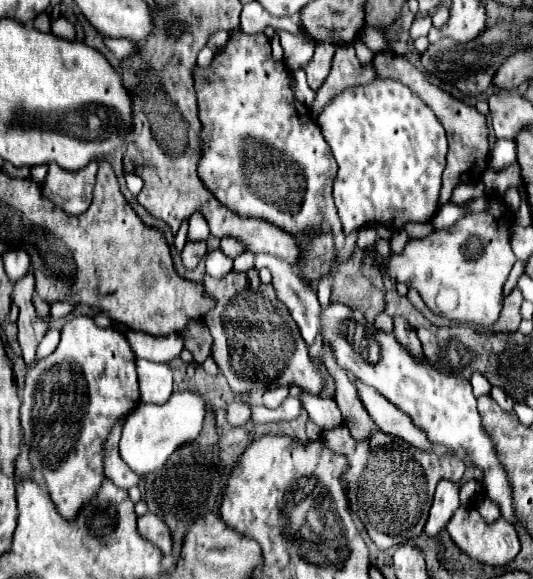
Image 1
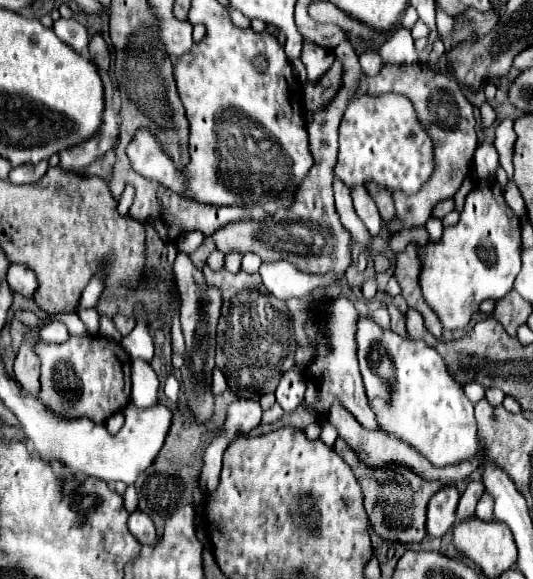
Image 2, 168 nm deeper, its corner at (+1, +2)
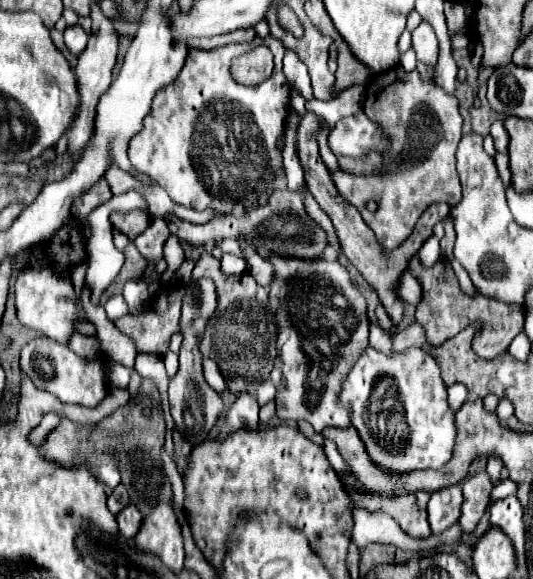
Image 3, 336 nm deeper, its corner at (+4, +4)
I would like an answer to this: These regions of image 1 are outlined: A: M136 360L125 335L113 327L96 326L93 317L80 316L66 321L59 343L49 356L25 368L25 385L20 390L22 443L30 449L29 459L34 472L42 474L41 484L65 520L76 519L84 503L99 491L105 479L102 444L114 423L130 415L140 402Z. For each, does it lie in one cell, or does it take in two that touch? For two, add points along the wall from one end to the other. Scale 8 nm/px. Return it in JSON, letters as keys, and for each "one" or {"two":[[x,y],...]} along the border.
{"A":"one"}

